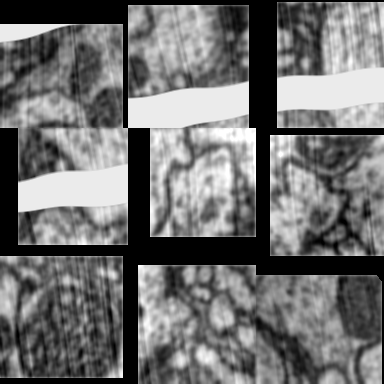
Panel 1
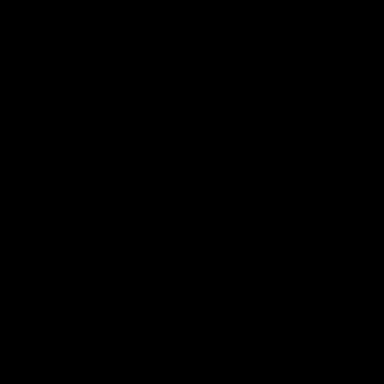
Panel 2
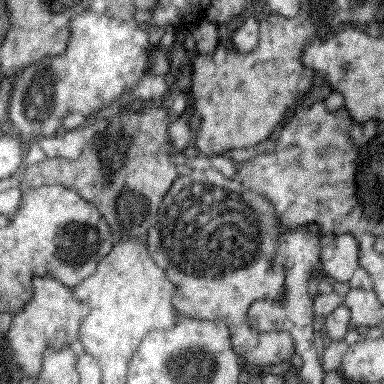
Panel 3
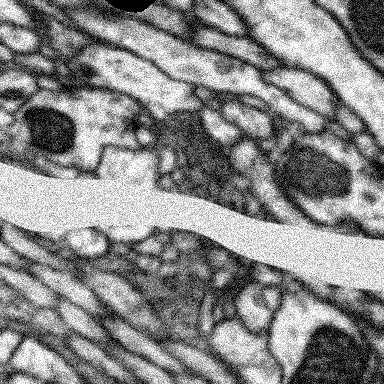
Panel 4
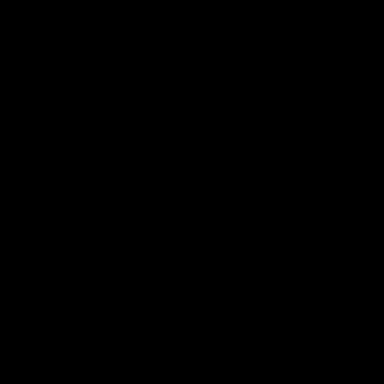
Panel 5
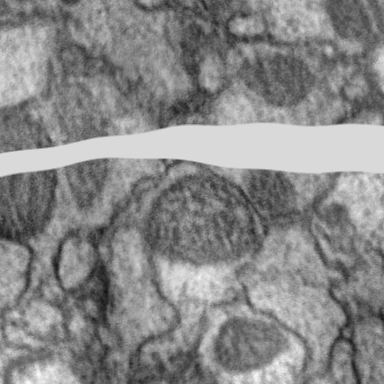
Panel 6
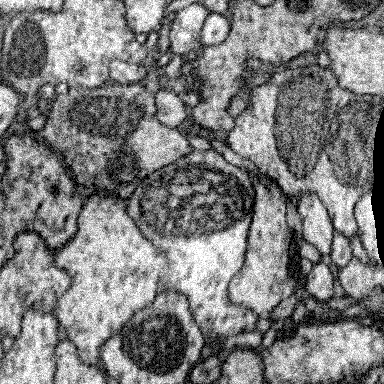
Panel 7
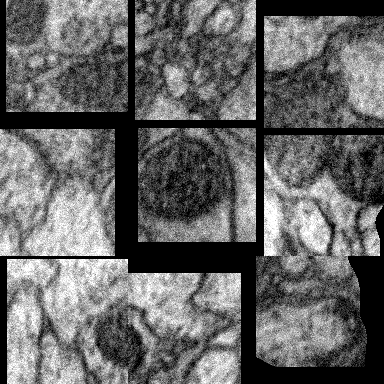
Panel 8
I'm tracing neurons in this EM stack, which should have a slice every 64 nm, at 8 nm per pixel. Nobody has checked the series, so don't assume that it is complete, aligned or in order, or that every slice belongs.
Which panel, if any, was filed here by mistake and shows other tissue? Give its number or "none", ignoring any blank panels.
4

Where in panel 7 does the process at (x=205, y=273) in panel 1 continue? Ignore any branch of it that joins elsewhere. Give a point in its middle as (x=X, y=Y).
(x=283, y=309)

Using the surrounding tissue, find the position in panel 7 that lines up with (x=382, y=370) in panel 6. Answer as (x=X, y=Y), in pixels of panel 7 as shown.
(x=28, y=375)

